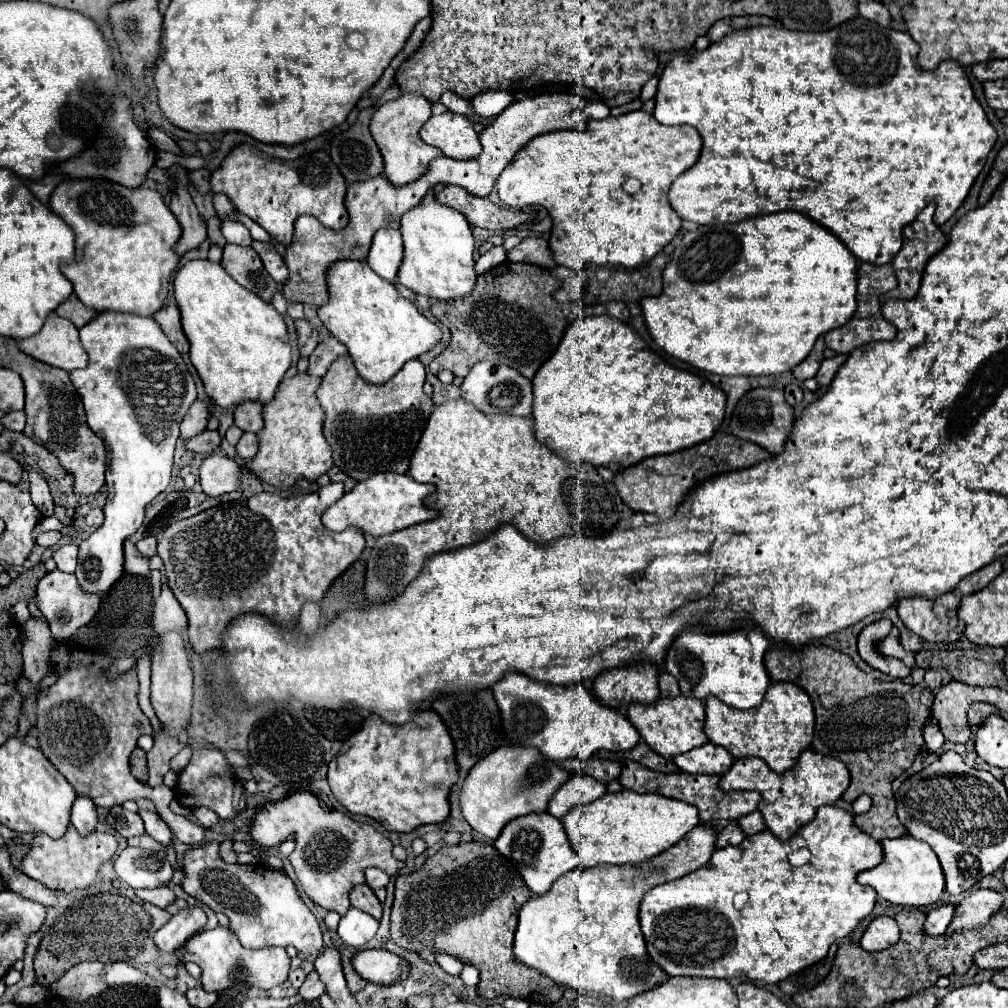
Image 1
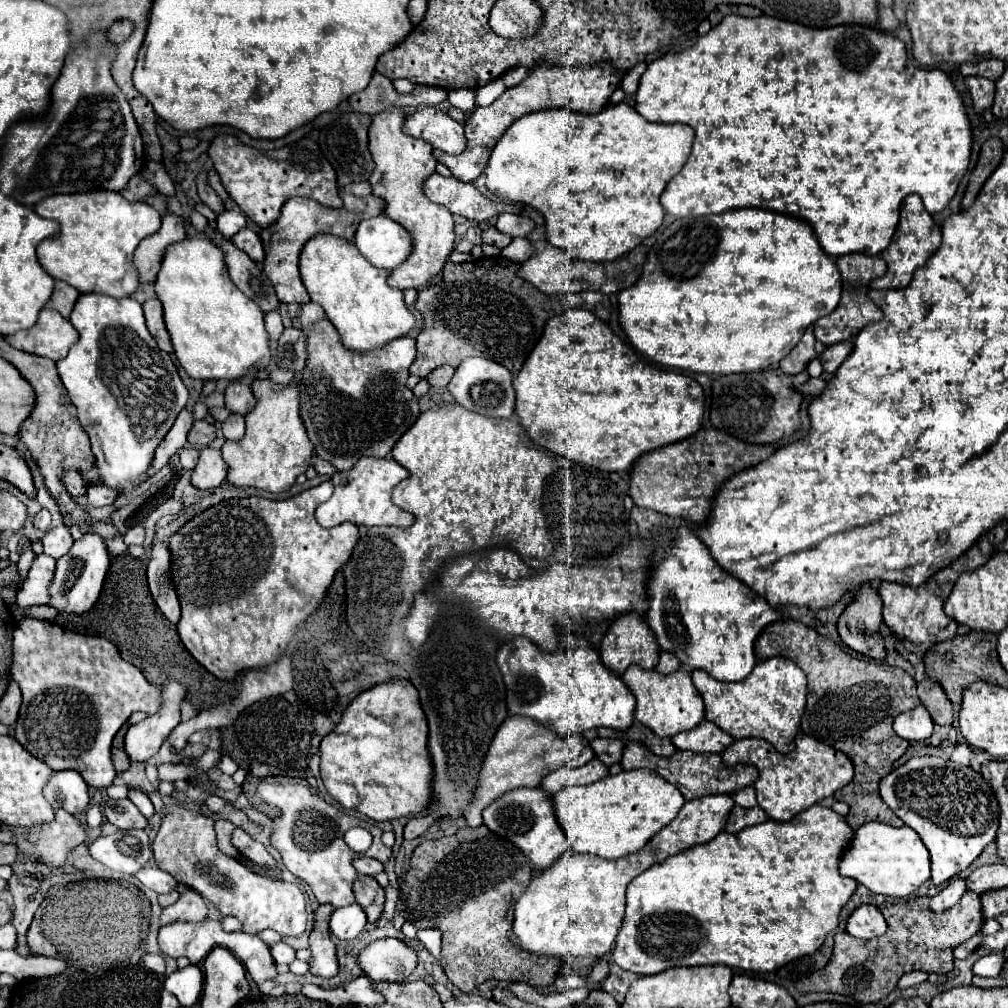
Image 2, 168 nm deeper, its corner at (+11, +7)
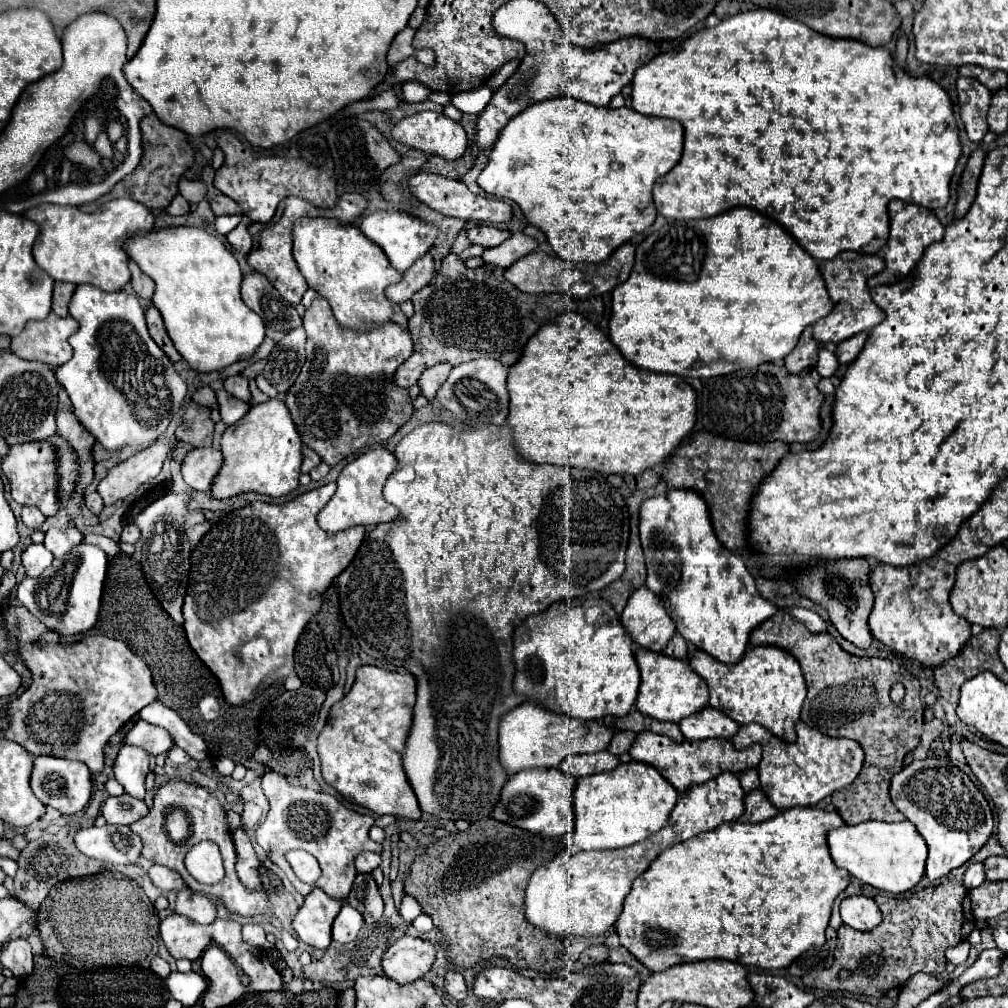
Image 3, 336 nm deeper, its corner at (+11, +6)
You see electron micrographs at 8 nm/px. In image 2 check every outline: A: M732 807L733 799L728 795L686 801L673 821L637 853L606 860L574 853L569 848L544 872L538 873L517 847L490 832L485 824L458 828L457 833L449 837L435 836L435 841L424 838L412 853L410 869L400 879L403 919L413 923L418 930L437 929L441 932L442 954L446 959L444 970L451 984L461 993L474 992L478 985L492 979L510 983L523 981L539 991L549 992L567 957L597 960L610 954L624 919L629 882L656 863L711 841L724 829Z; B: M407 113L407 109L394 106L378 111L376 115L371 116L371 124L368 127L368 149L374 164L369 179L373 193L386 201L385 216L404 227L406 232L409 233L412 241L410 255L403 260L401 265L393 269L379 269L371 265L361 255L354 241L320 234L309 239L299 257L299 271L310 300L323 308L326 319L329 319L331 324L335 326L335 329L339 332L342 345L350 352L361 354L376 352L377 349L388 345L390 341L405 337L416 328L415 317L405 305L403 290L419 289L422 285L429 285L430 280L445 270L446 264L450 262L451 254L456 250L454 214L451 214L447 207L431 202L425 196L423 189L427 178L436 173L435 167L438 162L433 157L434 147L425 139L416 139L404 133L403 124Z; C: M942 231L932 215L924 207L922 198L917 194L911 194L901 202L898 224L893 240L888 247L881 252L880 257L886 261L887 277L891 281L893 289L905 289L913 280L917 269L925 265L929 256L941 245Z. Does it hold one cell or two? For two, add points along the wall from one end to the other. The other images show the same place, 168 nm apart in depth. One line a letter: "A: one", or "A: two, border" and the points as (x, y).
A: two, border (535, 873), (515, 900), (512, 933), (515, 941), (526, 951), (562, 961)
B: two, border (388, 270), (386, 282), (402, 290)
C: one

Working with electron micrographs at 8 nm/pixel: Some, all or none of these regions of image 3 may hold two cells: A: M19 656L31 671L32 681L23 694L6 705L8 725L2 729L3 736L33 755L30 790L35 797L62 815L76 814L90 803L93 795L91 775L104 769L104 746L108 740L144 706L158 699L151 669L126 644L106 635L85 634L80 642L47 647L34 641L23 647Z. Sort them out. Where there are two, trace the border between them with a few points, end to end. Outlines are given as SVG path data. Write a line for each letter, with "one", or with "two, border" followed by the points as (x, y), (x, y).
A: two, border (33, 756), (52, 754), (57, 757), (78, 759), (92, 773)

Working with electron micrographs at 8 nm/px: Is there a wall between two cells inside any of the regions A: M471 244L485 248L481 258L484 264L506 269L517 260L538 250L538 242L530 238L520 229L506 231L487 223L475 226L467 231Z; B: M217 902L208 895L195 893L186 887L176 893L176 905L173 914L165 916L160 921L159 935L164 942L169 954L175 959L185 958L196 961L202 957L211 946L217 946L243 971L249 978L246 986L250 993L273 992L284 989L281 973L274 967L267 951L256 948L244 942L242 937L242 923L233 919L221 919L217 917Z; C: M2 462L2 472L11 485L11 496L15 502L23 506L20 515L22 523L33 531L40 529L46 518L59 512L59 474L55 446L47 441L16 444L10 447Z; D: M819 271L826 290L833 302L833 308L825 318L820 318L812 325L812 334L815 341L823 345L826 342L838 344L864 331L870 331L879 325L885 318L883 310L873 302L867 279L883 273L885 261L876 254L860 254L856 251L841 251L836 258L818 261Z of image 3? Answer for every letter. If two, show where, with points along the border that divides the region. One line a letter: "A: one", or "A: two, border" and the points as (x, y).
A: two, border (513, 232), (497, 245), (485, 249)
B: two, border (174, 913), (179, 913), (204, 924), (210, 923), (217, 918)
C: two, border (23, 506), (35, 506), (46, 517)
D: one

